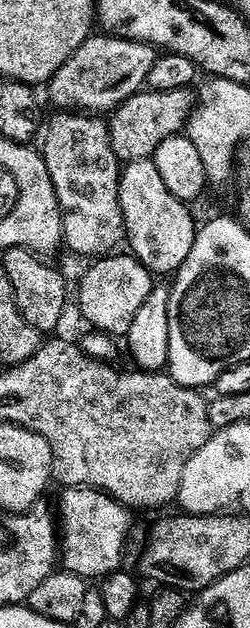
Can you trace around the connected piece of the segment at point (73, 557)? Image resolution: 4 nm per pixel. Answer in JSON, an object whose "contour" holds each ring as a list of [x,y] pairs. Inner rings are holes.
{"contour":[[[64,487],[60,495],[58,531],[62,536],[62,567],[89,581],[103,581],[125,566],[124,550],[132,531],[133,512],[94,487]]]}

